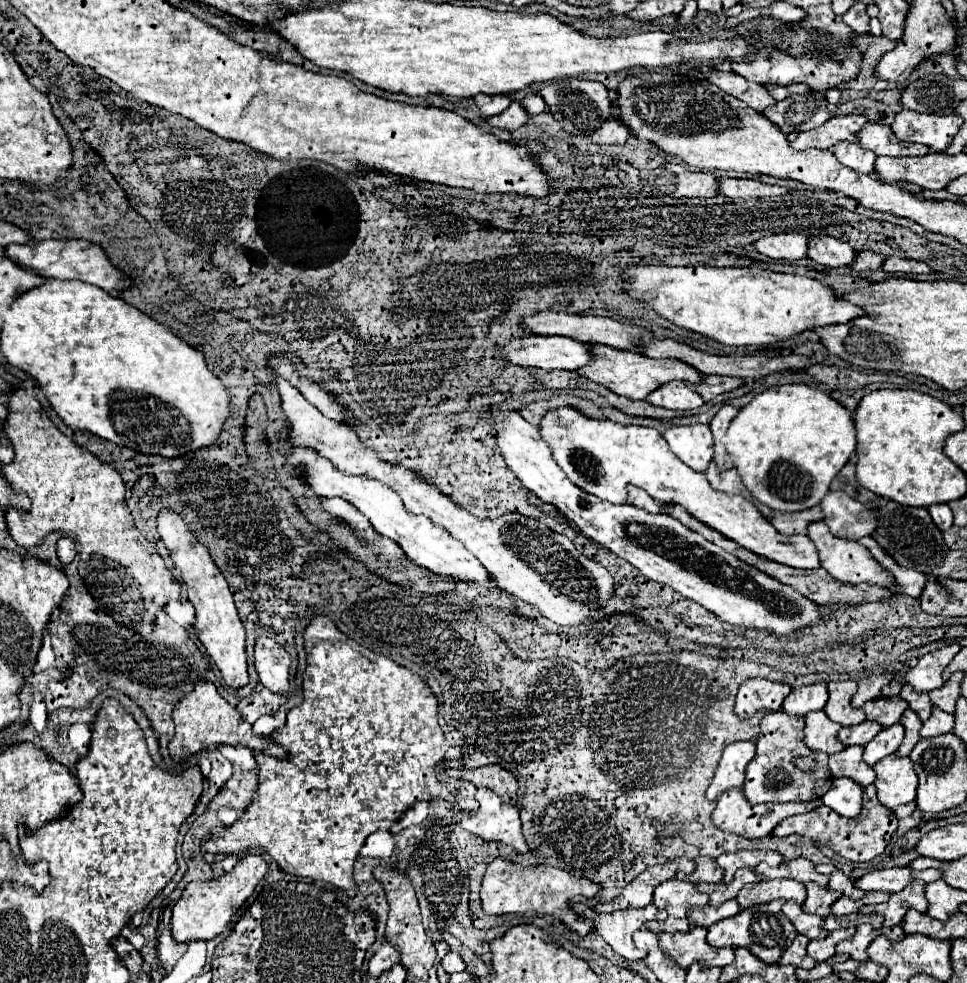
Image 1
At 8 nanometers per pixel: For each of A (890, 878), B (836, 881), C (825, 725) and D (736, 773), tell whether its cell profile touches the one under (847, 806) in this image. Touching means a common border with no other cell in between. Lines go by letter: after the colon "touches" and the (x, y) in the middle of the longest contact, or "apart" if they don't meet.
A: apart
B: apart
C: apart
D: apart

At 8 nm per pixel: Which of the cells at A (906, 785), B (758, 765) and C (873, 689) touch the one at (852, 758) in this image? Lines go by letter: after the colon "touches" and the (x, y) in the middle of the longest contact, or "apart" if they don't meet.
A: touches (875, 774)
B: touches (828, 767)
C: apart

